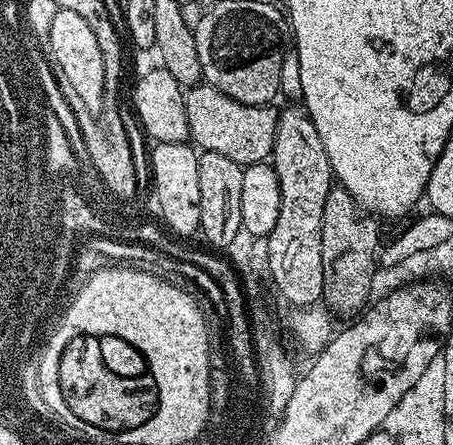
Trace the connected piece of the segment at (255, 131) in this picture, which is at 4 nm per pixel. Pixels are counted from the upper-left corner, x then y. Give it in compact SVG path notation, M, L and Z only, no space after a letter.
M197 84L191 87L185 93L184 103L186 104L189 139L201 151L218 152L221 156L226 156L243 167L253 166L256 162L268 162L271 159L274 136L278 132L280 119L275 105L242 104L226 96L218 88L207 84Z

